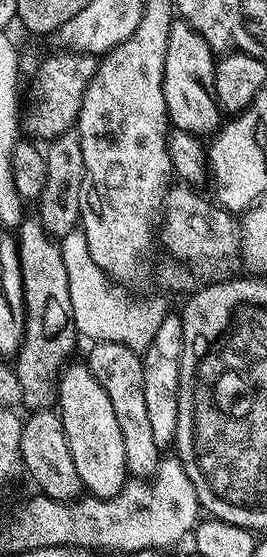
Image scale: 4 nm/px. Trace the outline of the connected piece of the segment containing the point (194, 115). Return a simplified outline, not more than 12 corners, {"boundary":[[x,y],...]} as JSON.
{"boundary":[[173,22],[162,93],[169,124],[197,137],[222,126],[212,47]]}

